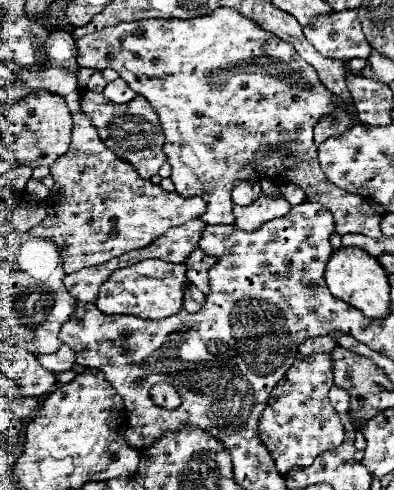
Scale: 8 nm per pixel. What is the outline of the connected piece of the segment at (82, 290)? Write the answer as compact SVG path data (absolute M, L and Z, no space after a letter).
M98 265L92 269L82 269L64 277L64 287L72 293L74 299L84 303L96 303L100 285L110 277L110 269L106 265Z

